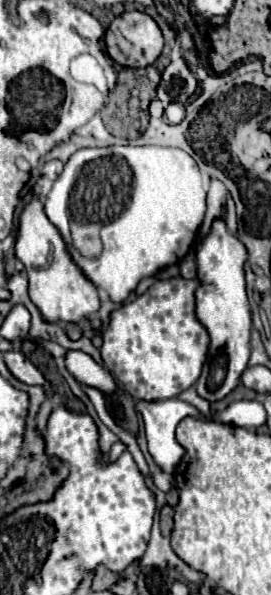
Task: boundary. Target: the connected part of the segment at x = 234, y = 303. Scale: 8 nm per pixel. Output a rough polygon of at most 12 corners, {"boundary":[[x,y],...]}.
{"boundary":[[215,221],[197,249],[209,403],[241,381],[251,345],[247,251]]}

